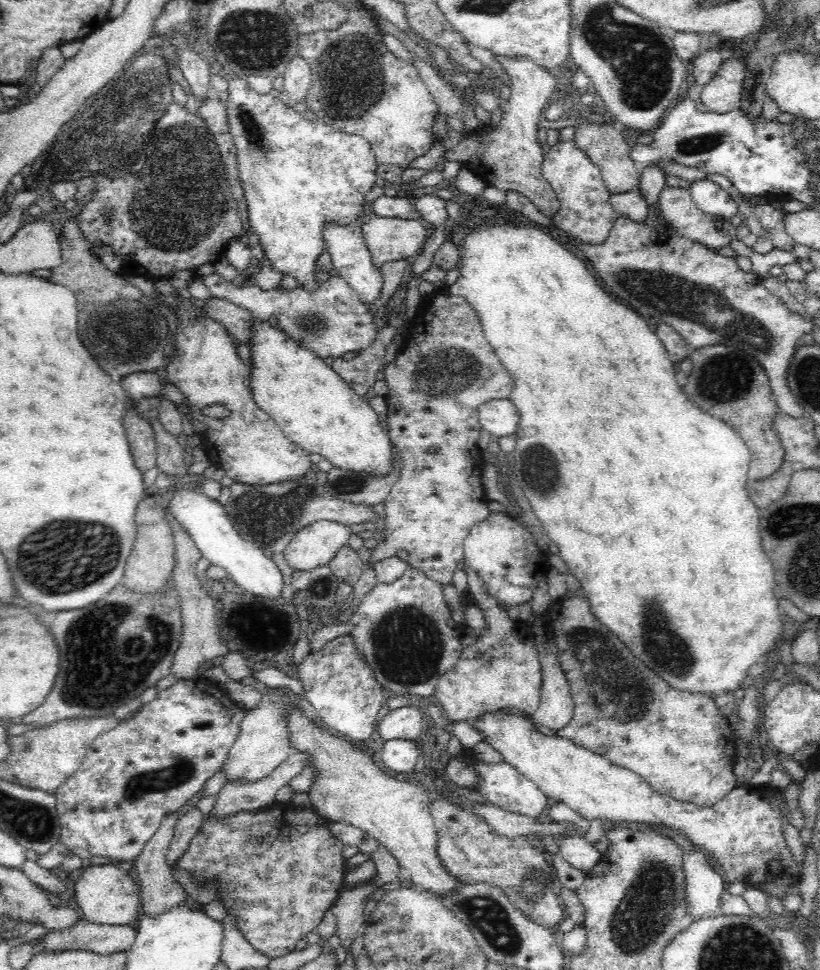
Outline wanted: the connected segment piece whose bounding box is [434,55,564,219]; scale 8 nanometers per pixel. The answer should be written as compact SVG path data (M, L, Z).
M498 56L496 62L510 79L511 94L506 101L506 111L502 114L501 124L496 129L491 126L478 130L467 139L460 141L452 149L444 150L441 160L434 170L442 172L448 161L460 163L462 169L472 171L484 180L487 186L500 190L516 190L524 194L540 212L549 219L558 212L558 199L548 181L541 173L545 146L538 145L536 132L539 119L544 110L555 99L555 91L564 86L558 80L556 71L546 70L529 56Z

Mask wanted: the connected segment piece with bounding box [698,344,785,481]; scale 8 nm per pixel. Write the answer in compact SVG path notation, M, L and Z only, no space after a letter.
M720 344L698 349L698 408L732 426L734 432L749 445L751 461L748 480L768 478L781 468L785 448L773 427L779 408L777 398L766 371L744 348Z

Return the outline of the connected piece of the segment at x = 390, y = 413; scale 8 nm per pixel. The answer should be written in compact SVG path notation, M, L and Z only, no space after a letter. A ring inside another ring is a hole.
M448 289L434 292L432 295L428 295L422 298L419 311L413 318L410 329L404 338L403 347L401 352L397 355L389 356L386 360L382 370L380 372L381 379L387 385L388 392L384 396L387 404L387 423L389 426L389 438L393 440L393 444L396 448L401 450L401 460L403 465L401 466L400 478L394 484L393 489L390 492L386 501L384 501L386 516L382 518L383 524L385 524L385 541L384 543L378 543L376 548L372 551L372 560L378 562L384 558L394 556L398 550L406 550L410 553L408 558L409 566L419 568L424 574L428 574L430 578L433 578L436 582L441 582L446 585L452 580L452 575L458 568L458 560L463 558L465 550L463 547L466 537L469 535L470 529L478 523L484 522L489 517L489 510L487 502L489 501L485 497L484 487L480 477L482 476L482 469L484 468L483 457L485 453L476 445L478 440L478 433L481 430L481 424L479 423L479 406L482 403L494 400L494 399L508 399L515 388L515 382L508 372L508 369L500 363L496 352L494 352L493 346L489 343L489 340L483 333L481 320L477 315L477 310L470 306L470 303L464 297L449 295ZM428 448L435 448L434 453L428 453Z

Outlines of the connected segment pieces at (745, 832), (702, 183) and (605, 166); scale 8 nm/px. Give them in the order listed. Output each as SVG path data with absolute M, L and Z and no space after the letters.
M492 712L484 714L474 724L480 735L486 738L494 750L498 750L504 761L510 764L519 774L528 778L550 798L558 798L559 802L567 804L577 815L586 820L608 820L614 822L640 822L656 826L663 831L666 827L680 831L692 843L693 849L700 849L718 862L724 872L726 886L740 882L746 889L756 889L770 897L783 900L788 893L796 891L801 896L799 882L801 881L803 862L794 859L793 854L783 836L783 827L788 822L790 806L785 802L784 790L776 790L770 786L752 787L742 785L730 790L724 798L712 806L696 807L686 802L680 802L660 794L654 790L638 774L615 766L600 754L575 746L566 738L548 737L542 735L529 717L517 714L501 714Z
M698 178L690 182L689 191L696 206L718 221L730 220L733 215L739 213L730 194L711 179Z
M586 119L586 122L578 122L572 125L574 129L573 140L576 146L586 156L598 166L606 189L610 193L628 192L638 185L639 173L628 155L628 144L624 141L624 136L620 131L614 129L606 122L594 122Z

